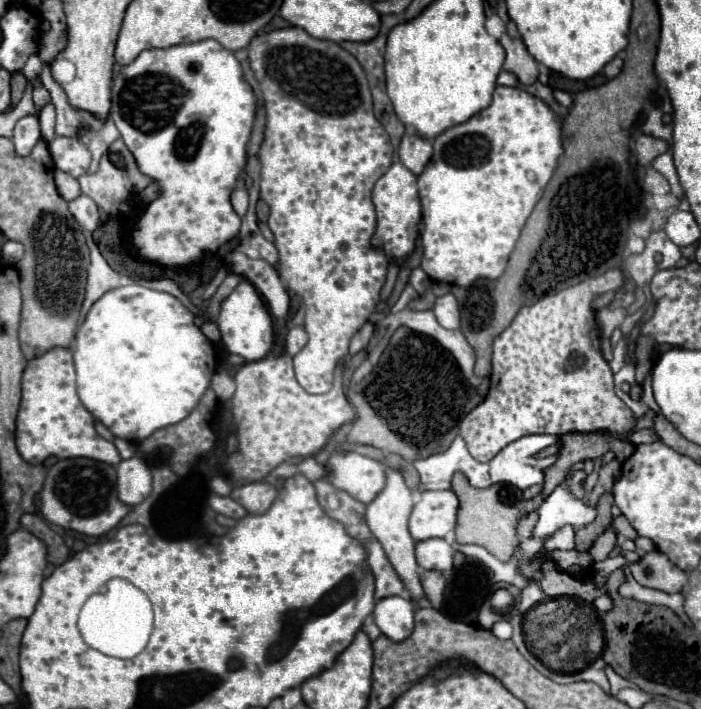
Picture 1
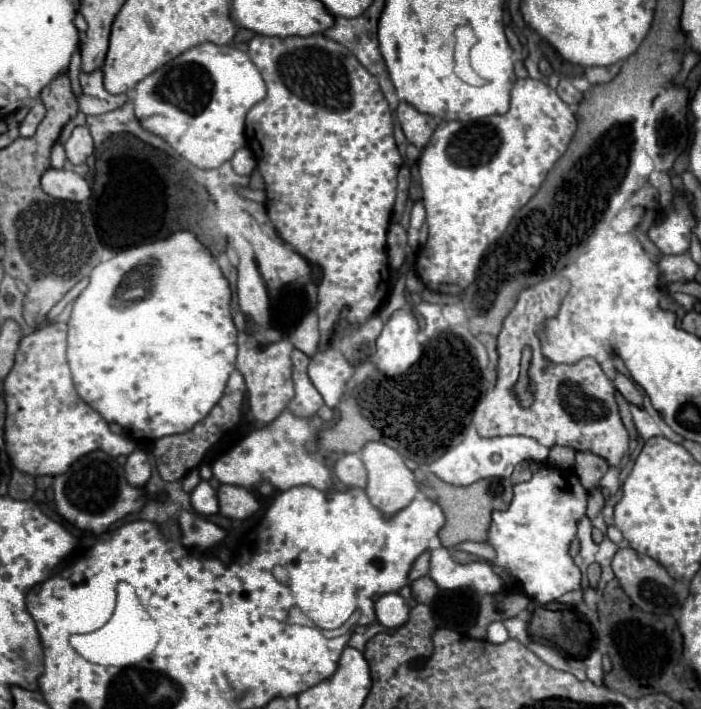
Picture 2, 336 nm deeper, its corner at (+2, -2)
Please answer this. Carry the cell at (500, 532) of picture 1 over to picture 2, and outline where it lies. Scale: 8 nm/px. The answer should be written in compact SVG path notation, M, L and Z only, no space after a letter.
M418 470L416 474L418 474L418 486L420 486L422 494L428 496L430 500L434 500L446 516L446 524L438 532L438 538L444 548L456 546L466 540L484 542L488 538L492 512L506 510L512 500L512 482L508 478L486 478L486 480L478 480L470 486L460 488L460 486L452 486L452 484L438 480L432 472L426 472L426 470Z

